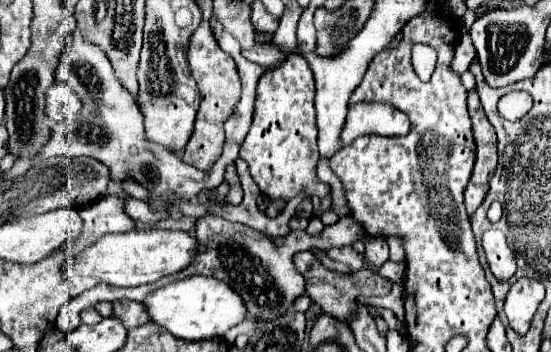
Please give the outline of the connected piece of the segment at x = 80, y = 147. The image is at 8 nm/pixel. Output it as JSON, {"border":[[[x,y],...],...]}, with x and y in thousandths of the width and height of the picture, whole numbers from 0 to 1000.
{"border":[[[134,91],[131,114],[127,114],[127,136],[120,136],[120,148],[102,193],[102,227],[113,239],[123,239],[149,278],[152,307],[149,307],[149,330],[142,330],[142,341],[131,347],[131,358],[123,364],[123,381],[116,386],[116,403],[109,403],[109,420],[98,438],[174,449],[200,477],[203,511],[211,511],[211,517],[218,517],[229,494],[240,494],[250,517],[265,523],[276,540],[276,563],[279,563],[272,574],[276,597],[301,591],[309,551],[323,551],[330,563],[348,568],[352,545],[363,545],[367,534],[399,528],[407,511],[410,472],[432,449],[432,420],[454,364],[468,216],[475,216],[475,205],[483,205],[486,193],[475,193],[475,188],[446,170],[436,148],[432,119],[414,91],[403,91],[396,119],[399,119],[399,136],[407,136],[408,148],[417,148],[428,170],[428,193],[432,193],[432,210],[439,227],[439,278],[425,313],[425,330],[417,330],[417,341],[410,341],[410,352],[407,352],[407,369],[410,369],[407,432],[377,489],[363,489],[359,477],[330,460],[312,426],[265,398],[261,330],[250,313],[250,301],[236,284],[236,267],[229,261],[229,250],[221,250],[221,239],[214,239],[207,199],[203,199],[200,176],[192,170],[192,153],[181,136],[163,131],[163,119],[149,114],[149,102],[142,102],[142,91]]]}

